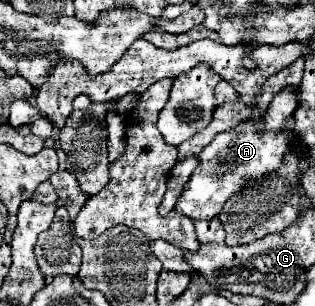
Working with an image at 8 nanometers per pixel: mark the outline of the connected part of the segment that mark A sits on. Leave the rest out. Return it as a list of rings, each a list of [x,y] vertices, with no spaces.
[[[286,86],[282,92],[274,96],[262,118],[244,120],[238,128],[232,128],[230,132],[220,132],[210,142],[210,146],[202,148],[198,156],[198,166],[192,172],[174,208],[192,220],[212,220],[218,216],[226,200],[232,194],[240,192],[248,180],[268,172],[276,172],[284,164],[284,154],[292,144],[292,132],[284,130],[284,124],[286,120],[292,118],[296,106],[298,106],[298,88]]]

